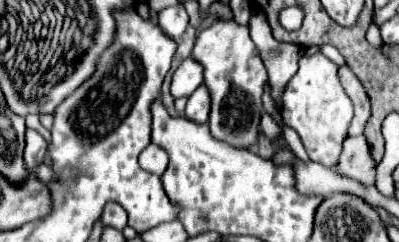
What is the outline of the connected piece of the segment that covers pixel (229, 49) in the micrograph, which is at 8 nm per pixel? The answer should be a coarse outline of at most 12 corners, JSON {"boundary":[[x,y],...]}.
{"boundary":[[216,20],[192,58],[212,94],[210,134],[258,136],[268,80],[248,26]]}

